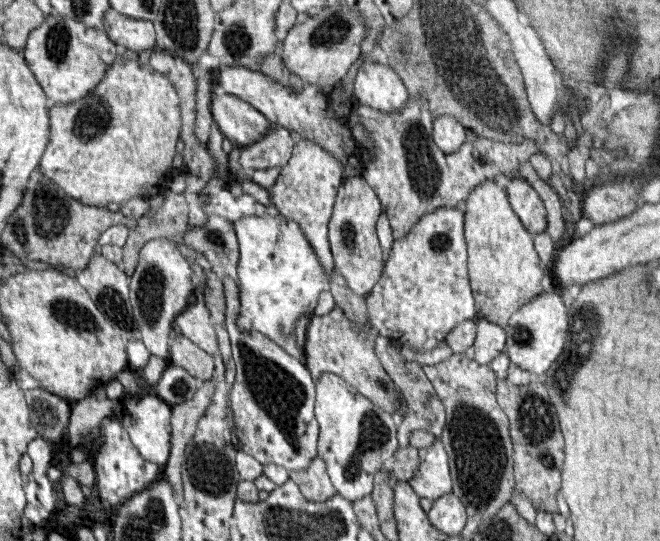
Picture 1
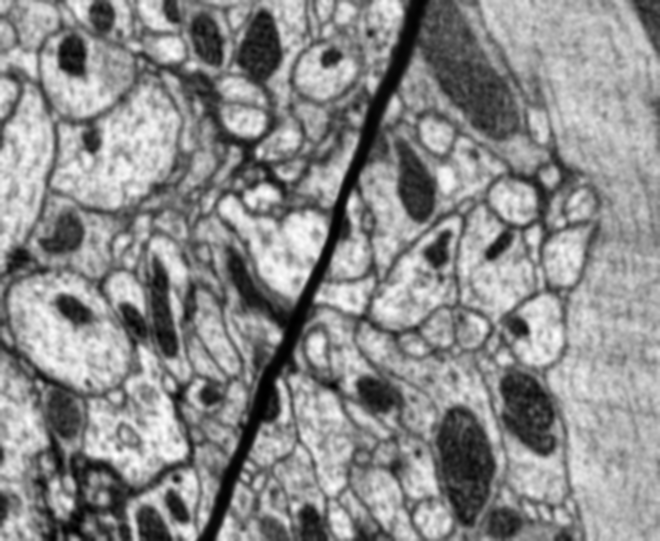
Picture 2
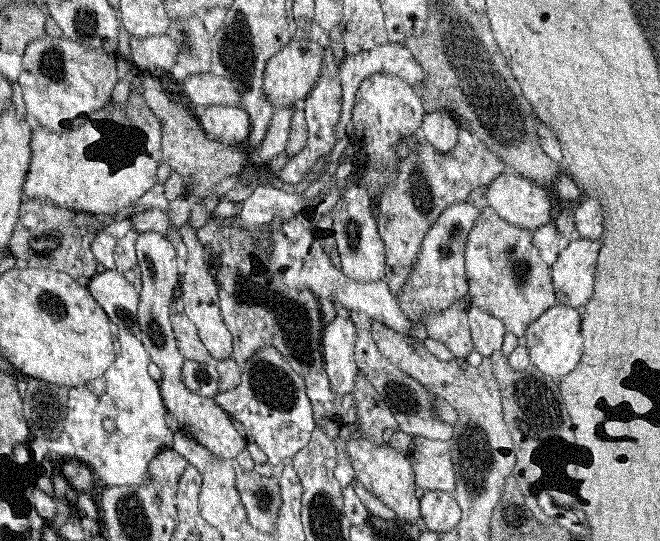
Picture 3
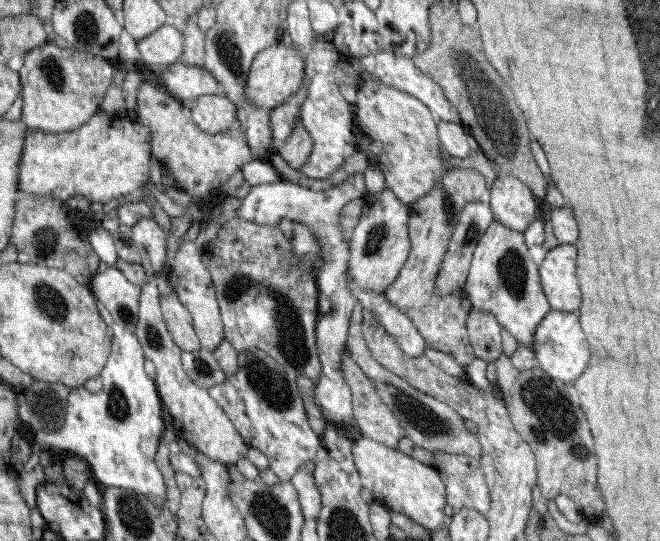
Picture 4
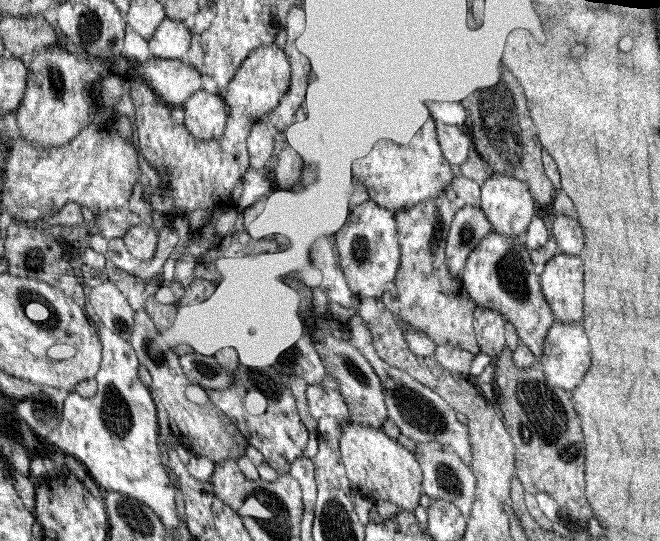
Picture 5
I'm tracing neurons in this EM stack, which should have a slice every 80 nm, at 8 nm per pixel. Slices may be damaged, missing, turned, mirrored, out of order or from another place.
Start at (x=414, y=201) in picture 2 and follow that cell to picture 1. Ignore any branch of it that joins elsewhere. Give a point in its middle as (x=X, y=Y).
(x=412, y=176)

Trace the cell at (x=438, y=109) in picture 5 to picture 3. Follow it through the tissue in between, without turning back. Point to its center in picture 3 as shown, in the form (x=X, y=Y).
(x=393, y=59)

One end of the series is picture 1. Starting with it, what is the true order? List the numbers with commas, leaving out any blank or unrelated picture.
1, 2, 3, 4, 5

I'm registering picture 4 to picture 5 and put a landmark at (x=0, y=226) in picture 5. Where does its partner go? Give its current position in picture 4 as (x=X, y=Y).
(x=9, y=213)

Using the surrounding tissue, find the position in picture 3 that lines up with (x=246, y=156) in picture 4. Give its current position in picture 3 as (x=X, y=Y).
(x=250, y=161)

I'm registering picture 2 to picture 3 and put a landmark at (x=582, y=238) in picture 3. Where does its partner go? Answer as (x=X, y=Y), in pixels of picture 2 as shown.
(x=565, y=229)

